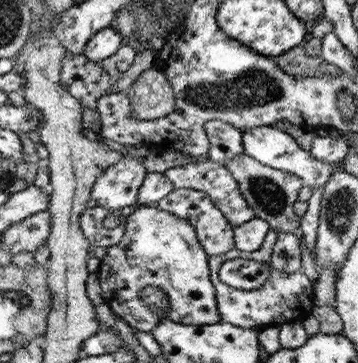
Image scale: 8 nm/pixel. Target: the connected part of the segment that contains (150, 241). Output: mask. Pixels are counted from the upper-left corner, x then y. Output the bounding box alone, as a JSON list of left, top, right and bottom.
[96,205,223,333]

